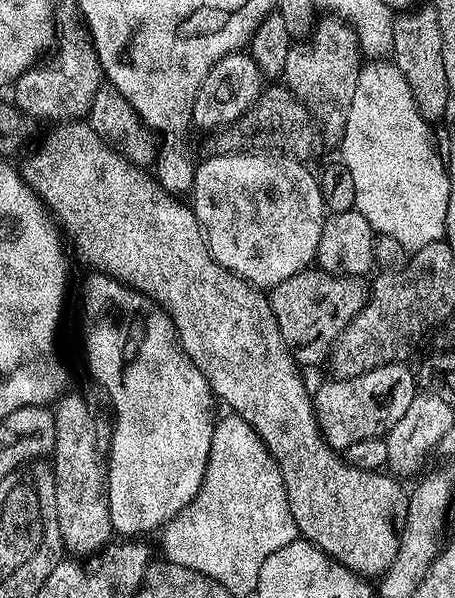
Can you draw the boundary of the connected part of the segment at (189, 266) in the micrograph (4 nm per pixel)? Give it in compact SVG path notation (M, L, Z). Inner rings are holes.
M87 121L61 123L53 126L49 131L52 132L45 137L44 144L25 161L24 167L22 166L22 178L31 185L34 193L38 193L38 197L58 220L59 226L69 236L72 234L76 238L76 247L80 250L81 257L92 266L92 269L99 269L101 272L111 275L112 278L124 284L125 287L133 287L138 293L150 297L168 314L176 330L176 335L180 339L181 349L186 353L186 357L190 357L190 361L194 361L194 365L202 373L202 377L206 377L213 396L220 398L221 395L228 402L227 410L239 415L241 419L245 419L256 430L260 439L266 445L266 449L271 453L274 461L280 467L282 481L286 485L286 497L290 501L290 513L294 513L294 525L297 532L303 538L307 539L309 543L313 543L315 547L321 547L331 559L337 559L343 567L350 568L355 575L361 577L373 577L372 575L376 575L376 577L383 576L387 568L395 561L395 555L399 549L400 536L398 534L396 519L392 514L395 513L396 506L399 503L401 506L402 503L402 495L400 499L399 487L401 484L388 473L354 469L349 463L344 462L343 458L337 452L329 447L324 436L320 433L320 426L316 424L316 409L313 396L310 394L310 387L308 391L303 377L300 376L301 368L298 366L296 360L292 358L292 355L288 352L286 345L282 341L282 333L278 329L278 321L272 312L269 296L261 288L247 283L241 275L227 271L208 252L208 240L204 234L204 228L201 227L200 222L196 219L196 214L193 213L191 206L185 200L184 203L180 200L183 198L177 197L173 192L167 191L158 182L155 174L149 173L143 167L134 166L130 160L122 157L106 141L102 141L102 137L98 137L98 133L94 133L91 123Z

